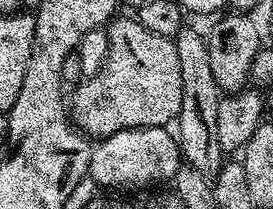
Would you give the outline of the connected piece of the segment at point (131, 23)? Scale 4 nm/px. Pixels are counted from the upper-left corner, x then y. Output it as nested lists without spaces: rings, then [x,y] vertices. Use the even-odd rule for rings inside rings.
[[[117,16],[108,23],[108,55],[93,78],[88,78],[70,94],[70,118],[85,135],[93,139],[109,138],[114,132],[138,130],[142,126],[167,127],[168,121],[179,119],[182,108],[182,68],[173,39],[157,36],[150,28],[142,28],[139,17]]]

